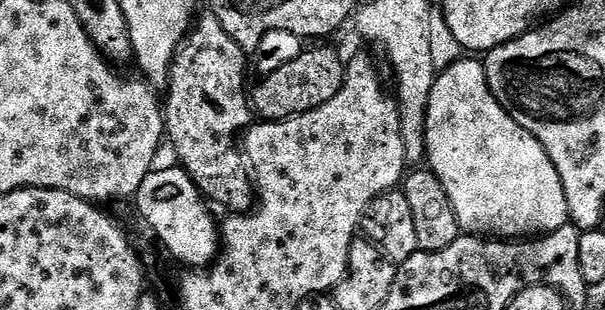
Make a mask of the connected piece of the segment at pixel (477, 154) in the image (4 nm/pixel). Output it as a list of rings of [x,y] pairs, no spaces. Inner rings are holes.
[[[477,58],[469,59],[473,60],[455,61],[434,82],[426,116],[428,167],[443,182],[457,221],[466,233],[480,234],[485,238],[541,238],[555,234],[570,223],[569,208],[541,208],[541,204],[567,204],[563,182],[541,143],[518,126],[510,118],[509,111],[493,97],[484,63]],[[537,188],[545,188],[545,200],[537,200]]]

